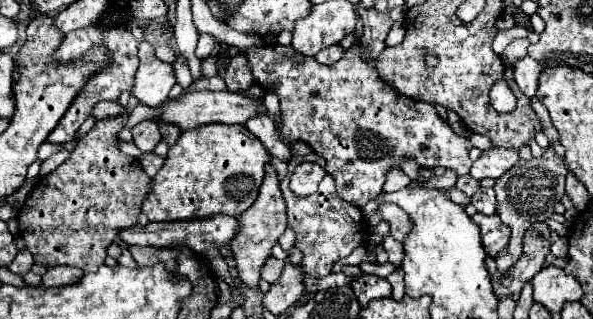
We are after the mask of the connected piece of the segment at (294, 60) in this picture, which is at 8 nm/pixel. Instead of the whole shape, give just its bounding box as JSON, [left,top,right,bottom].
[247,45,471,207]

